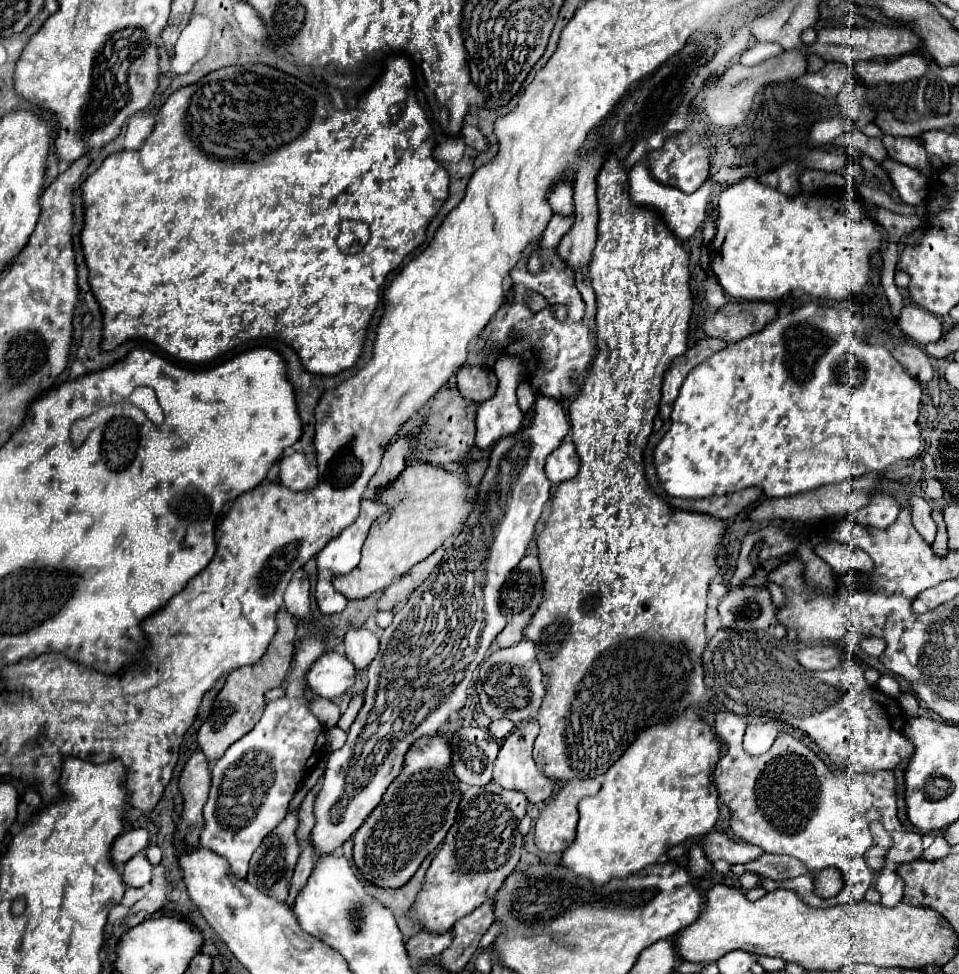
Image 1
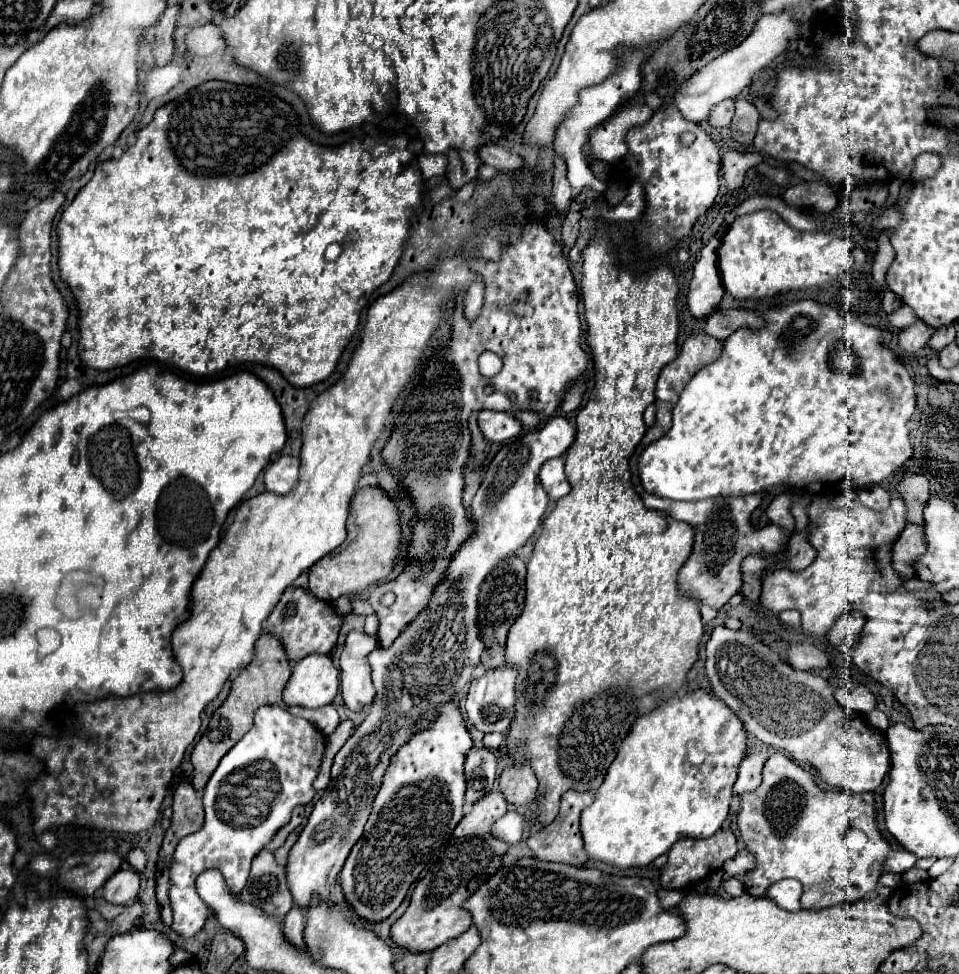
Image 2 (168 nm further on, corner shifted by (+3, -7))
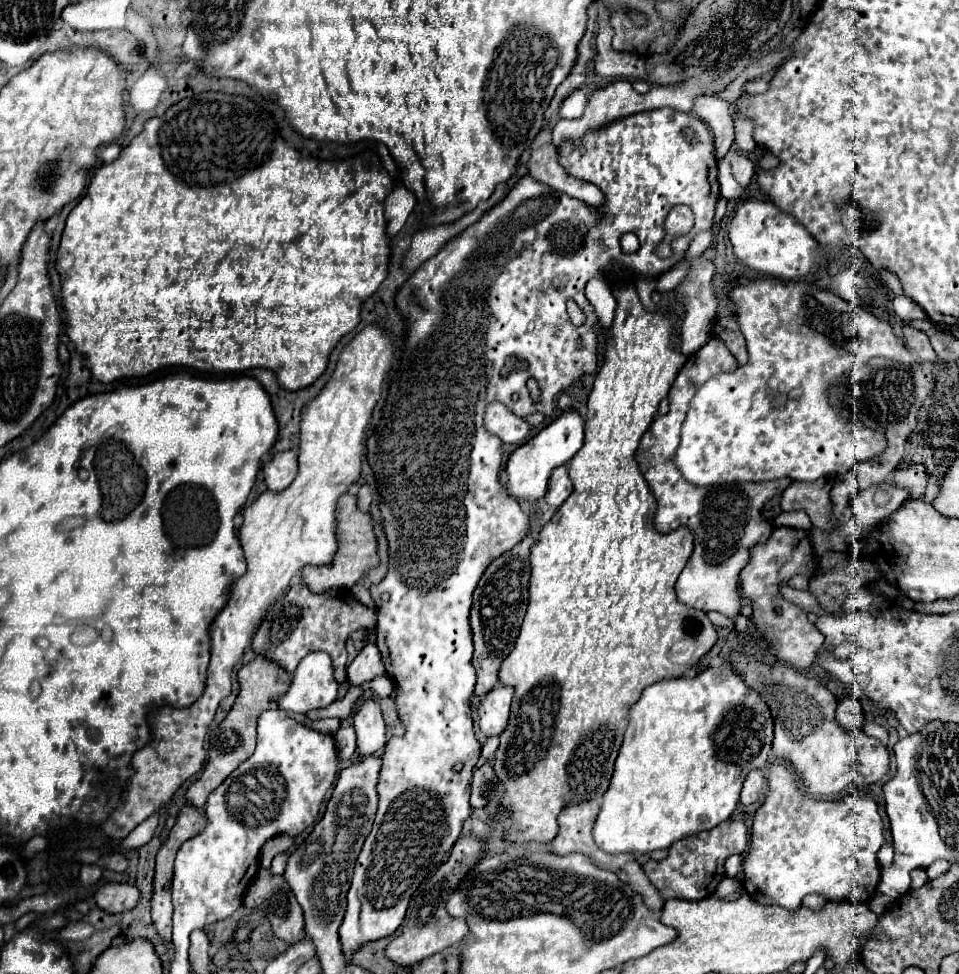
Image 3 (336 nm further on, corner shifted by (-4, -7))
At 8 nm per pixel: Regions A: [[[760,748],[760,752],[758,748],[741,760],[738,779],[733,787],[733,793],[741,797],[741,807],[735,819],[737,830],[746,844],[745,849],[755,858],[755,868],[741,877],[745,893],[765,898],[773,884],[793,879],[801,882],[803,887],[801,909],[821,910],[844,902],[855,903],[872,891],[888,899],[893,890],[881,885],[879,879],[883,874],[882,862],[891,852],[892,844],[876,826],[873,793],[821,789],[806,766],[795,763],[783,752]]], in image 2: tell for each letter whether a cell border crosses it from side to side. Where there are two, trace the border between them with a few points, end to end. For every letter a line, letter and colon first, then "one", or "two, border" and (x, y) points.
A: two, border (770, 752), (762, 766), (760, 784), (752, 791), (740, 796)

